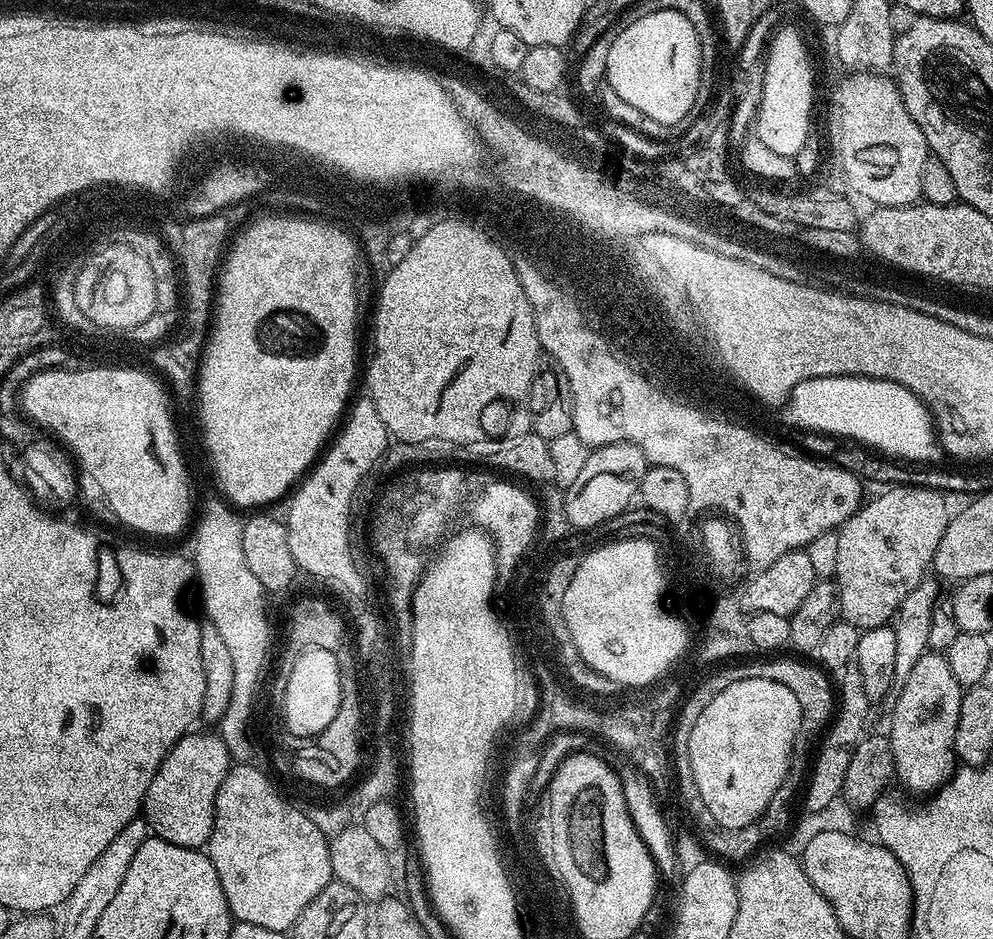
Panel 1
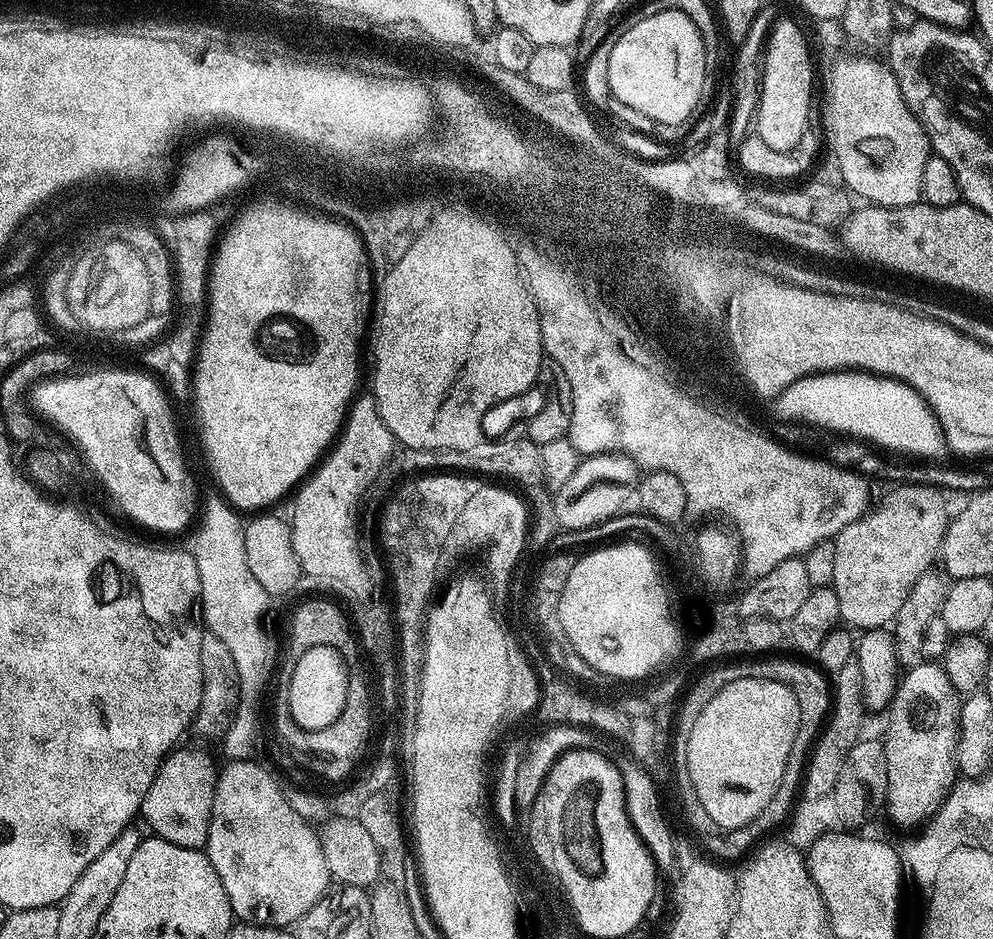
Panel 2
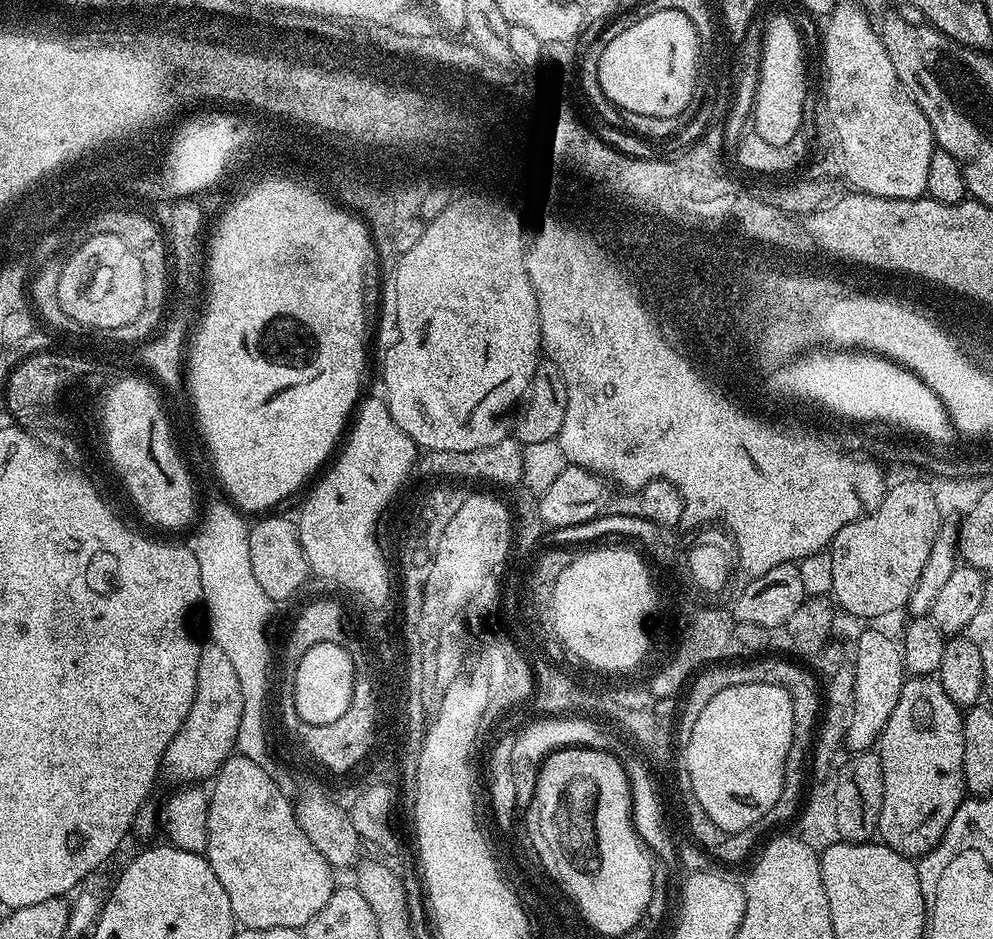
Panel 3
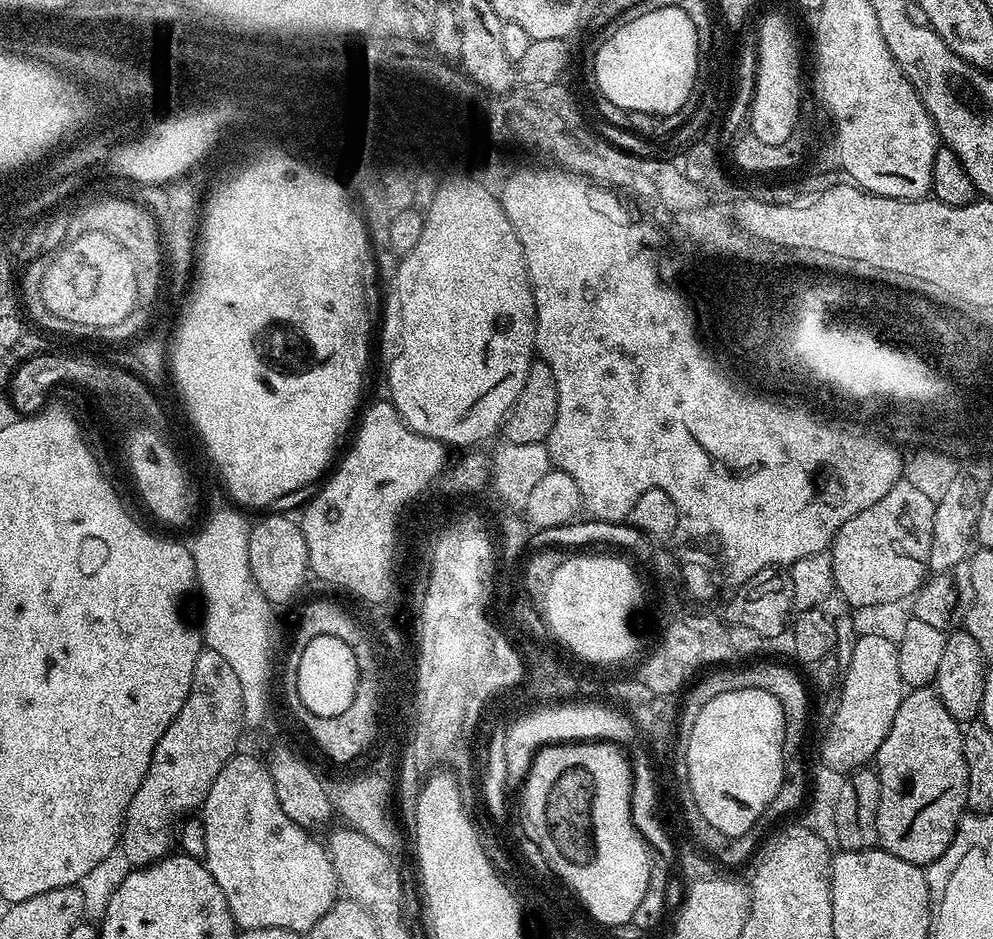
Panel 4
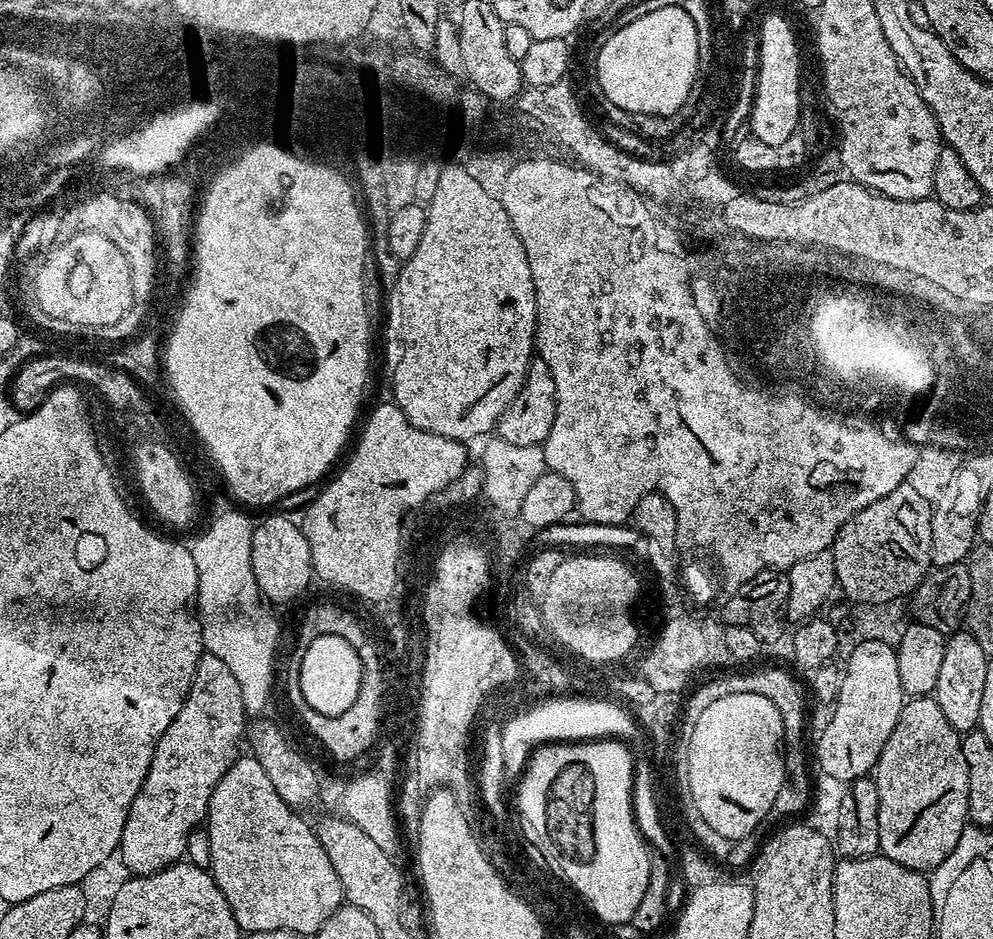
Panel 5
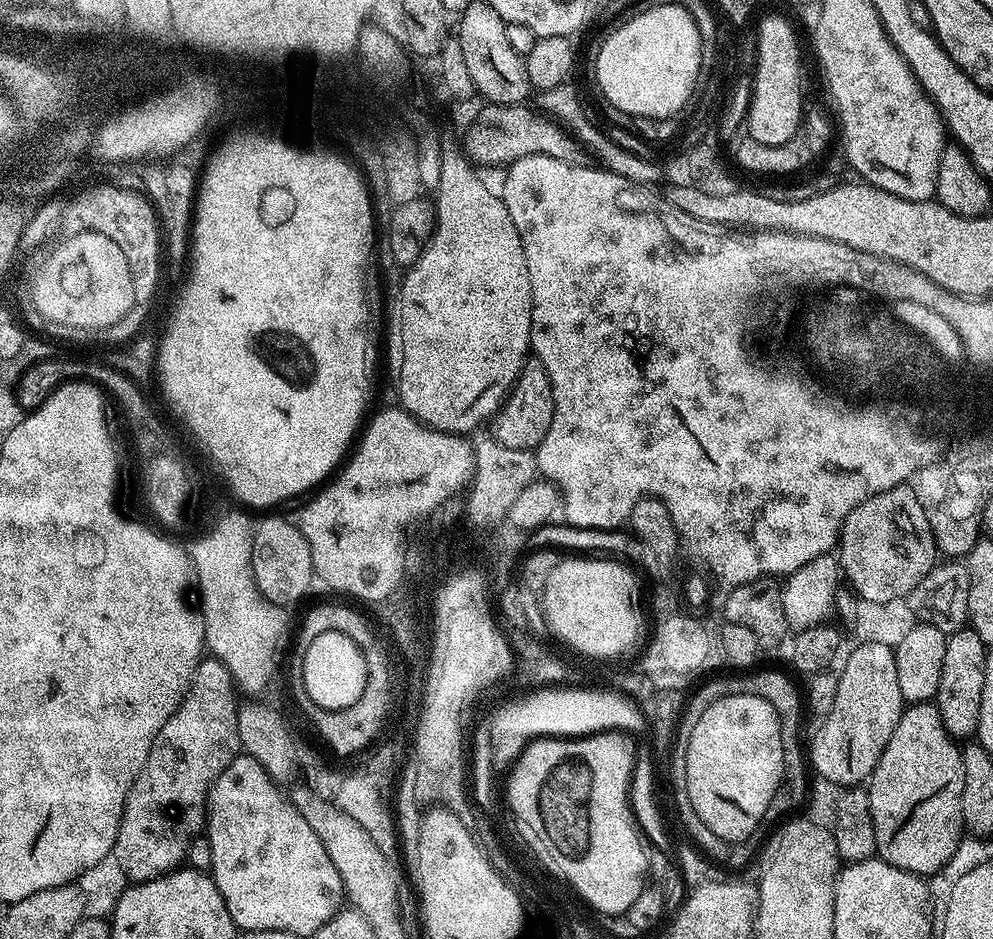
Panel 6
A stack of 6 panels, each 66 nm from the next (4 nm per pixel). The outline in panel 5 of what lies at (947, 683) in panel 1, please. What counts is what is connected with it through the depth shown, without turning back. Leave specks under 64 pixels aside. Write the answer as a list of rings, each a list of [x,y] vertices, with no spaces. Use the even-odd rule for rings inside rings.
[[[935,695],[913,696],[905,703],[902,714],[898,714],[898,726],[894,734],[886,738],[882,754],[874,769],[876,794],[878,796],[878,842],[879,855],[898,862],[898,866],[915,872],[931,873],[950,858],[950,850],[958,846],[968,818],[968,775],[966,758],[962,755],[961,733],[950,726],[942,706],[938,706]]]

